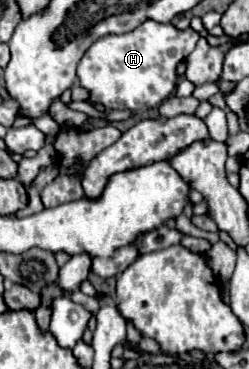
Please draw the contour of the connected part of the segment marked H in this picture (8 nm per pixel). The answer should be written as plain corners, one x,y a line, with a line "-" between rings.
146,20
142,26
138,26
130,34
110,34
106,38
100,38
86,50
78,64
78,82
90,90
90,102
100,104
104,108
112,110
132,110
132,112
142,112
146,108
156,108
160,106
162,100
170,96
170,92
176,86
176,66
180,60
184,60
196,46
198,34
188,28
184,32
176,30
172,24
160,24
154,20

